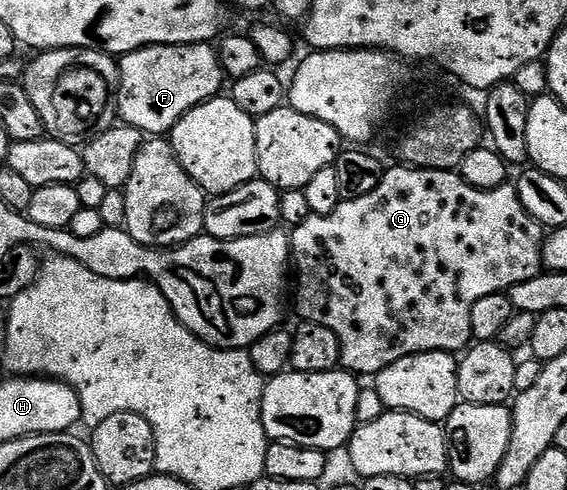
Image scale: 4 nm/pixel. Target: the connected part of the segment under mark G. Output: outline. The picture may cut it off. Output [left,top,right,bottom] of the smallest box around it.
[289,166,543,377]

